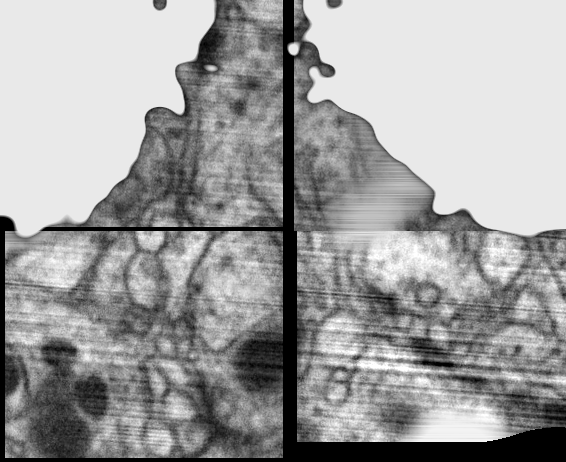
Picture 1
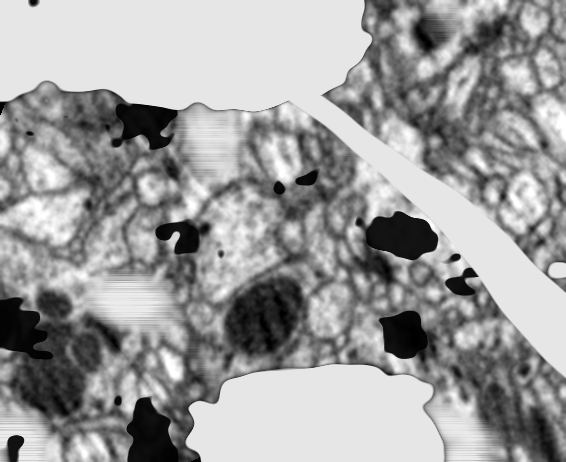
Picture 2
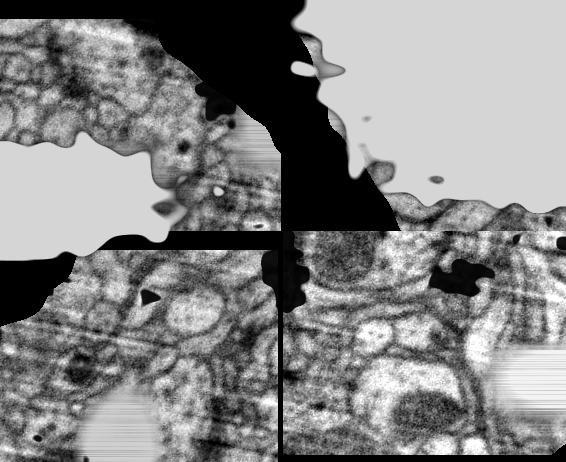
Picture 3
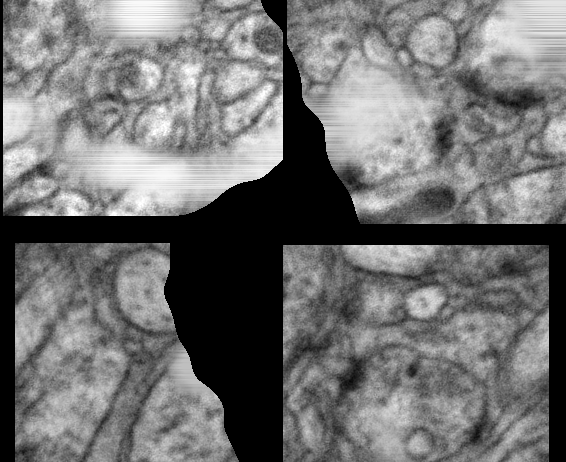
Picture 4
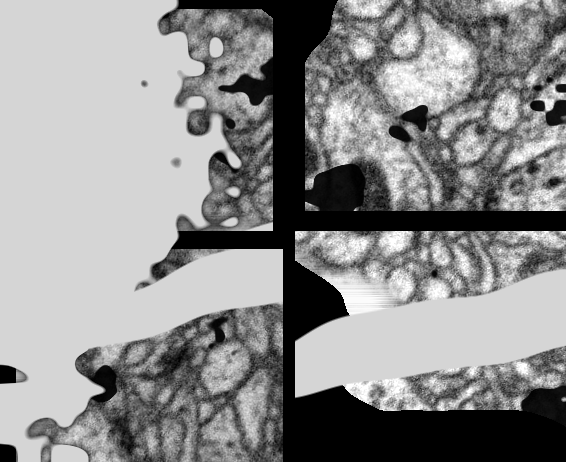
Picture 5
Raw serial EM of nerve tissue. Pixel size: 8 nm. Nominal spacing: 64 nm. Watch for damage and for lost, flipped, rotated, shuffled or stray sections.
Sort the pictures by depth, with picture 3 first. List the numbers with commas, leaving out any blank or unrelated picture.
3, 4, 5, 1, 2

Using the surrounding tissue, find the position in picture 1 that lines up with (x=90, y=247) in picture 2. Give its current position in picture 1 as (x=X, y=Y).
(x=92, y=295)

